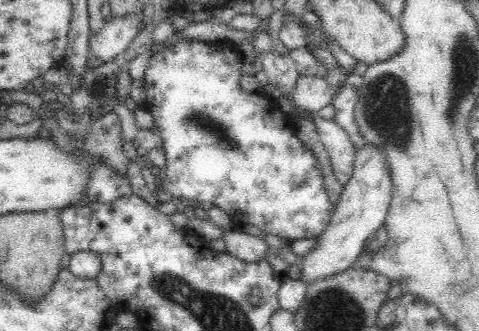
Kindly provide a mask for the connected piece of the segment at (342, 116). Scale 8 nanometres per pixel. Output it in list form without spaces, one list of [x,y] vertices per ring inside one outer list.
[[[347,82],[339,85],[334,90],[332,104],[335,108],[334,120],[349,134],[356,149],[361,149],[367,141],[354,118],[354,109],[358,100],[356,88]]]

